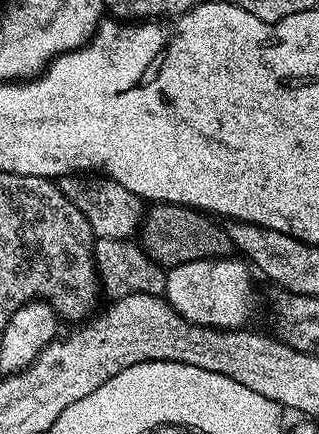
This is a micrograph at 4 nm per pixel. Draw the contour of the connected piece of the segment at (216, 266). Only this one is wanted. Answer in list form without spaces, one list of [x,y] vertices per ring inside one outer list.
[[[223,258],[184,262],[166,272],[164,298],[188,322],[205,328],[241,328],[254,316],[252,268],[245,259]]]

